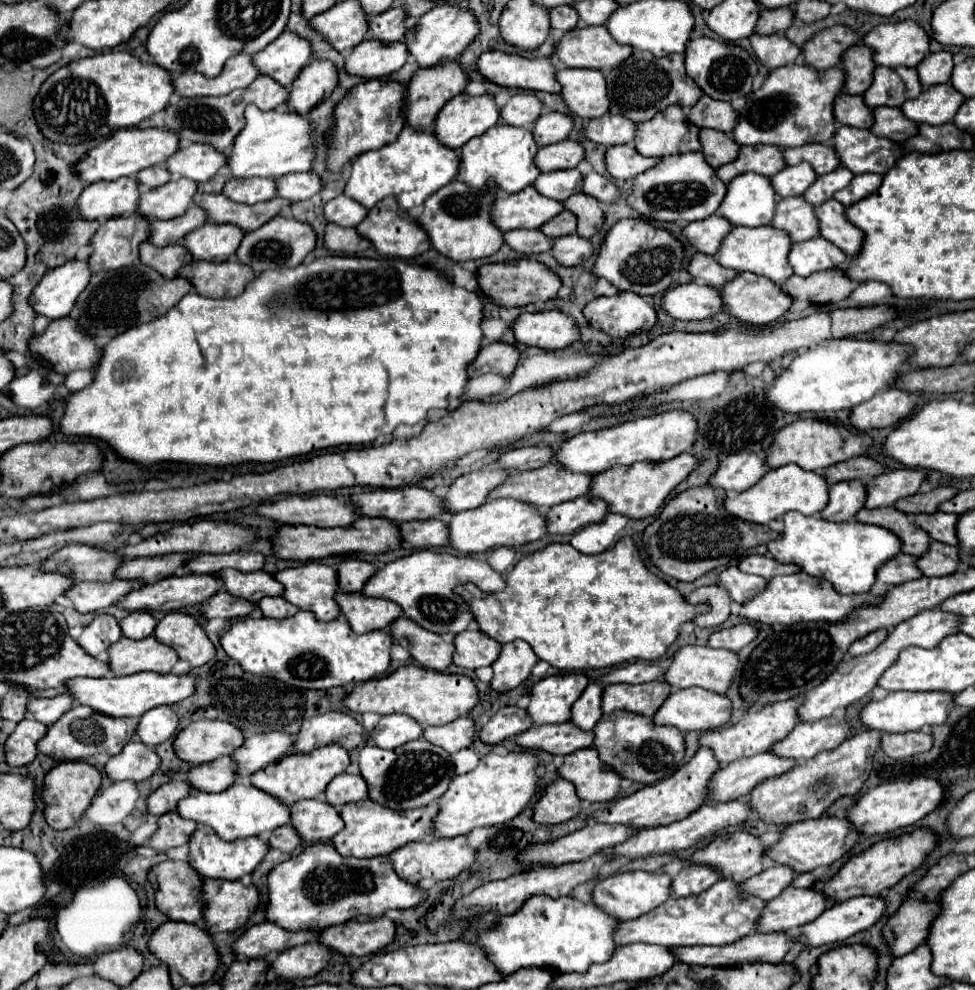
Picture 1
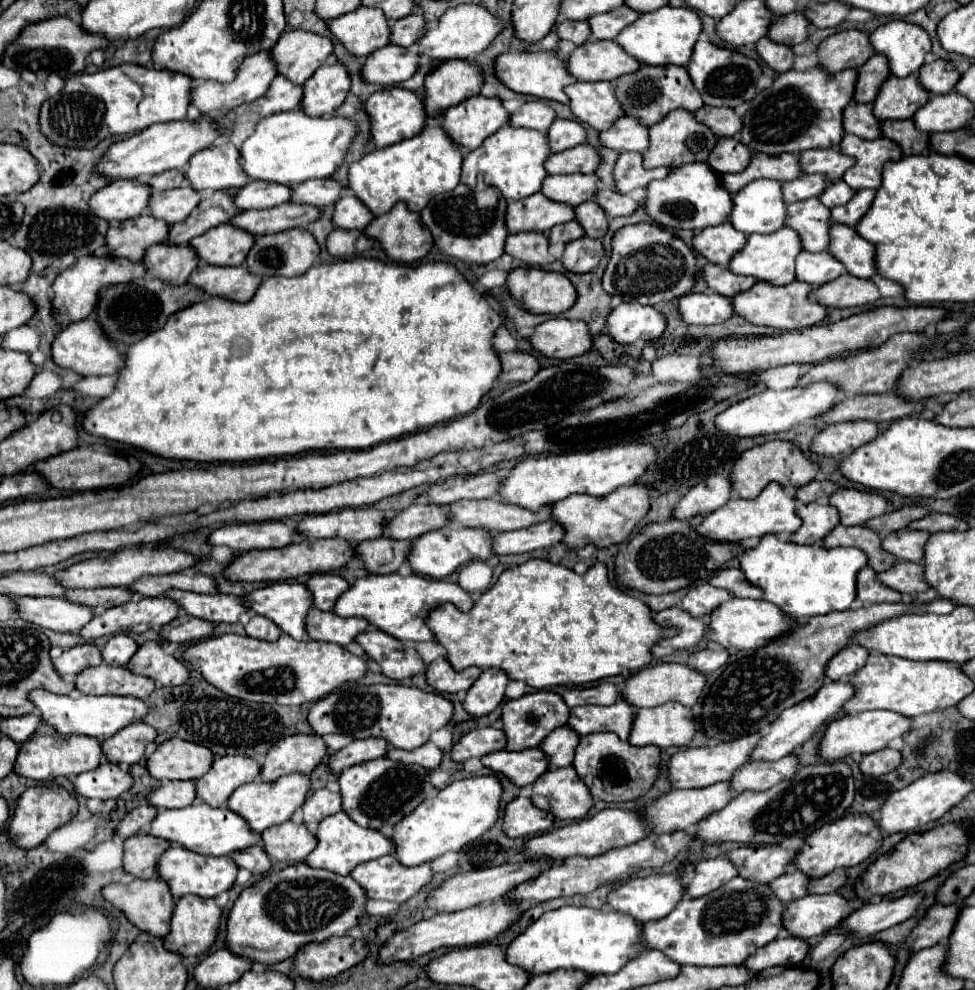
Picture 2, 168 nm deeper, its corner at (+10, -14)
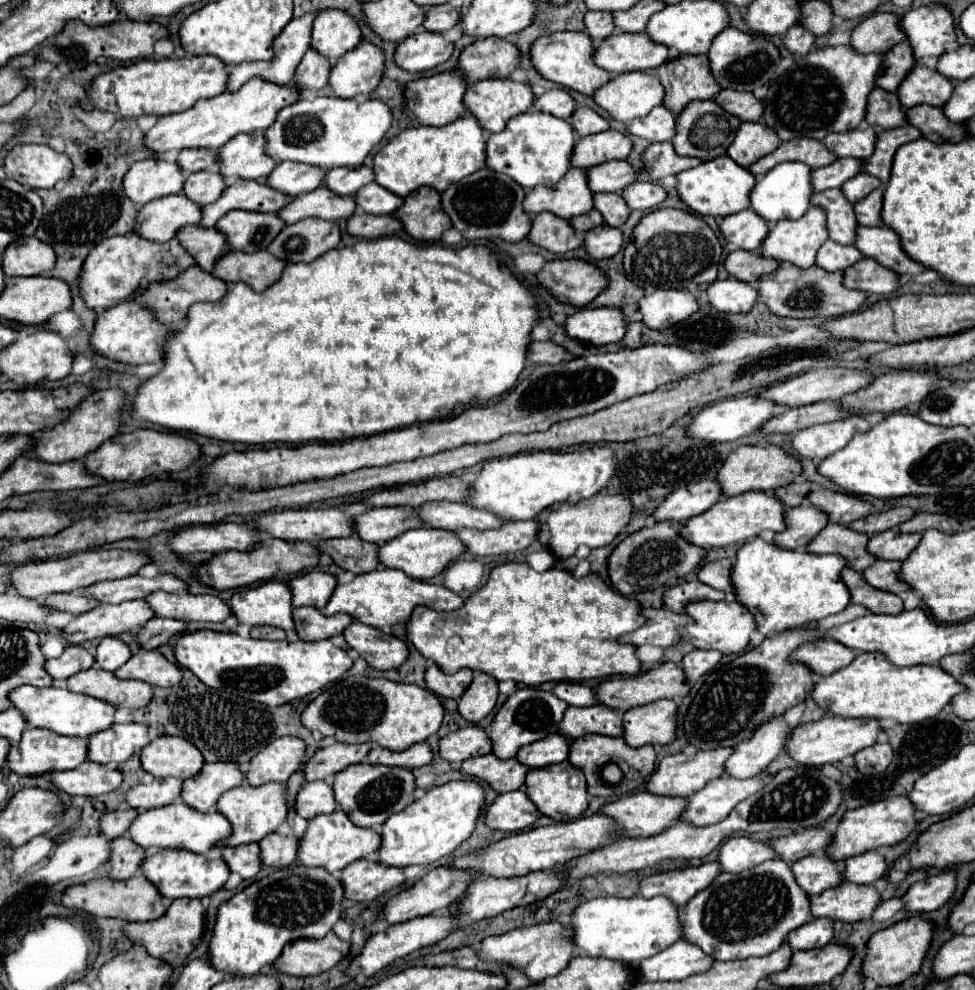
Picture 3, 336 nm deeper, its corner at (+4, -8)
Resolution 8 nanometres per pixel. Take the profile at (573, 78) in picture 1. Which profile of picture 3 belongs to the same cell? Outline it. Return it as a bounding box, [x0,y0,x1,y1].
[594,71,664,123]

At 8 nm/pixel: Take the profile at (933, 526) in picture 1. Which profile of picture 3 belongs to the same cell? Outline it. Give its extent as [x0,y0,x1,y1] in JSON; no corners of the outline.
[868,529,920,561]

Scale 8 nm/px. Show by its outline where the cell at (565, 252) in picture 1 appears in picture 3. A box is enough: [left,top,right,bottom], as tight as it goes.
[584,225,624,261]

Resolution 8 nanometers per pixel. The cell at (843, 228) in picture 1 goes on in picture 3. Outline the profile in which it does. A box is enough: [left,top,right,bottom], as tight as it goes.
[854,227,924,275]

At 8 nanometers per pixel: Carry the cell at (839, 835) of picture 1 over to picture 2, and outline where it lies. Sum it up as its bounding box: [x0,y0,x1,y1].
[794,815,882,879]

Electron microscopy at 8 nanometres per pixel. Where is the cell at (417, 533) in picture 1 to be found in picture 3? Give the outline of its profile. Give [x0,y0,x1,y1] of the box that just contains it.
[316,535,378,573]

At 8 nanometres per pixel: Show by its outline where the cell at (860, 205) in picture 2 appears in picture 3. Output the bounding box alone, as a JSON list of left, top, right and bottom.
[854,189,882,227]

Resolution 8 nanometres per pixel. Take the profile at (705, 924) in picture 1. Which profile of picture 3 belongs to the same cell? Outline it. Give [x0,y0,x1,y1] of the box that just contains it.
[680,859,814,961]

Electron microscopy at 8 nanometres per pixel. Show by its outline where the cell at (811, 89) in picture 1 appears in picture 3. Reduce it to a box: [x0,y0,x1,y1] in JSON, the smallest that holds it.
[762,45,882,141]

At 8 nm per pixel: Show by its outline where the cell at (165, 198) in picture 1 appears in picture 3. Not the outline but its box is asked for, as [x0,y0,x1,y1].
[182,171,226,205]

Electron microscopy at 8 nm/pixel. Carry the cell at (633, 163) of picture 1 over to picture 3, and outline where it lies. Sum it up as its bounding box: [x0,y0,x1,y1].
[638,143,700,181]

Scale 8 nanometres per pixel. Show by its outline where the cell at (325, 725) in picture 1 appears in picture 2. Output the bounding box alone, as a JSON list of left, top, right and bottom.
[262,735,328,781]

